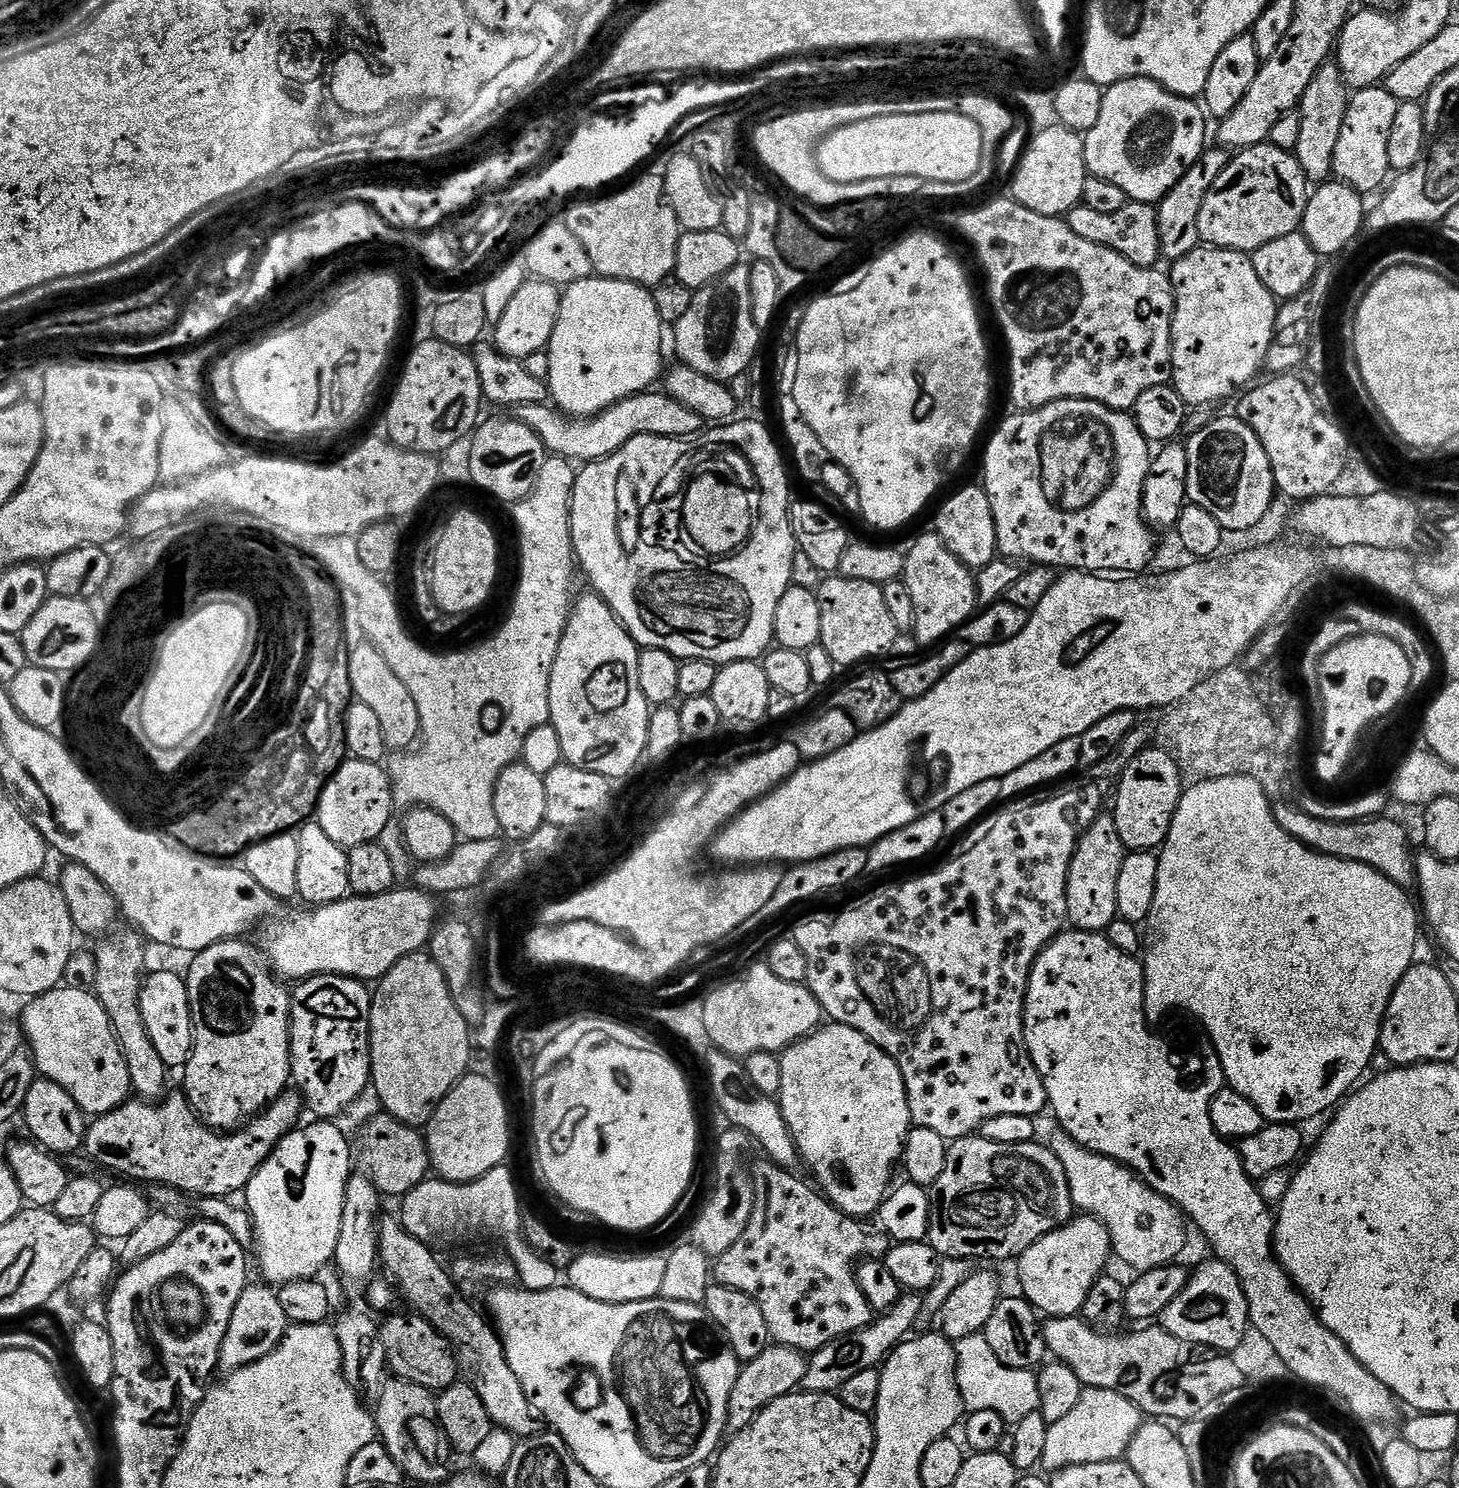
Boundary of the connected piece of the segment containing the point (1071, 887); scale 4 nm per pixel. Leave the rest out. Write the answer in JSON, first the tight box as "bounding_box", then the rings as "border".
{"bounding_box":[1066,815,1126,933],"border":[[[1111,815],[1097,816],[1096,823],[1091,824],[1080,837],[1074,850],[1074,858],[1070,862],[1066,886],[1067,923],[1075,931],[1103,933],[1110,926],[1110,922],[1117,920],[1118,874],[1122,870],[1125,855],[1126,849],[1118,838]]]}

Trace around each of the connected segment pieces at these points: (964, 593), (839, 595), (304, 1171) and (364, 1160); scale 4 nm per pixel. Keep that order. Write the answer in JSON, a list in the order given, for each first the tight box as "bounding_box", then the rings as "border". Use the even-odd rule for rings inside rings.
[{"bounding_box":[902,534,977,645],"border":[[[936,534],[918,537],[913,542],[912,549],[907,549],[902,579],[906,590],[910,590],[910,598],[914,598],[911,635],[916,636],[920,644],[939,645],[967,624],[977,611],[976,577],[973,569],[964,565],[948,550]]]},{"bounding_box":[815,574,898,669],"border":[[[832,574],[821,579],[815,594],[818,598],[818,611],[822,613],[819,645],[825,648],[836,666],[841,669],[852,668],[855,664],[872,660],[895,646],[898,633],[894,618],[886,607],[881,585],[874,582],[854,582],[854,578]]]},{"bounding_box":[246,1123,354,1286],"border":[[[305,1123],[284,1135],[270,1158],[250,1178],[246,1189],[246,1207],[252,1216],[254,1260],[260,1263],[260,1272],[265,1276],[261,1277],[272,1286],[319,1277],[319,1272],[336,1259],[338,1234],[342,1230],[342,1202],[348,1179],[354,1174],[354,1148],[348,1145],[343,1130],[336,1125],[339,1123],[312,1123],[316,1124]]]},{"bounding_box":[358,1114,430,1198],"border":[[[387,1114],[372,1116],[364,1124],[360,1132],[360,1148],[358,1144],[358,1164],[363,1175],[374,1182],[381,1197],[396,1196],[403,1198],[414,1186],[429,1179],[430,1161],[425,1137],[417,1129],[403,1124]],[[420,1135],[420,1136],[419,1136]]]}]

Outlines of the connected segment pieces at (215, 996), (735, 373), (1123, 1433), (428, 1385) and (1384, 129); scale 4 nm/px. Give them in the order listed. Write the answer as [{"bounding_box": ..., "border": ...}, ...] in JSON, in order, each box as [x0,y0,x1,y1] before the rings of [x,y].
[{"bounding_box":[182,939,292,1130],"border":[[[243,939],[223,940],[206,950],[195,953],[191,957],[192,965],[186,971],[186,983],[188,985],[188,997],[190,998],[190,1010],[192,1011],[192,1057],[182,1069],[184,1085],[182,1091],[188,1098],[192,1111],[199,1116],[203,1124],[207,1124],[213,1130],[235,1130],[245,1122],[264,1111],[268,1105],[283,1094],[292,1080],[292,1041],[288,1035],[288,1024],[292,1020],[292,998],[289,989],[274,975],[267,959],[255,947],[244,944]]]},{"bounding_box":[674,262,762,382],"border":[[[741,262],[710,286],[699,289],[690,302],[690,310],[674,325],[676,360],[711,380],[731,382],[749,371],[760,348],[762,330],[754,326],[750,307],[751,267]]]},{"bounding_box":[1043,1388,1141,1470],"border":[[[1085,1388],[1078,1398],[1078,1406],[1074,1406],[1074,1410],[1070,1410],[1070,1414],[1062,1418],[1062,1422],[1048,1425],[1043,1467],[1059,1470],[1090,1462],[1121,1459],[1127,1453],[1141,1423],[1141,1410],[1134,1406],[1134,1402],[1130,1402],[1130,1398],[1114,1394],[1114,1390]]]},{"bounding_box":[379,1312,457,1394],"border":[[[404,1312],[398,1313],[397,1316],[389,1315],[389,1320],[379,1325],[379,1341],[384,1351],[387,1371],[395,1379],[417,1384],[434,1394],[442,1393],[457,1383],[456,1356],[446,1338],[442,1338],[442,1334],[438,1334],[438,1330],[434,1330],[434,1326],[426,1322],[423,1316]]]},{"bounding_box":[1332,86,1400,194],"border":[[[1383,86],[1357,88],[1349,95],[1346,118],[1342,118],[1342,131],[1338,133],[1338,146],[1334,149],[1332,176],[1335,179],[1361,194],[1379,193],[1385,187],[1390,176],[1390,154],[1386,154],[1386,149],[1400,103]]]}]

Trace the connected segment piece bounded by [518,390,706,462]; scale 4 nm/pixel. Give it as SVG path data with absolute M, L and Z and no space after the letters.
M663 390L640 392L625 400L619 400L614 406L596 416L584 419L565 416L563 412L547 403L531 404L518 409L518 419L544 443L545 449L553 456L564 456L573 462L595 462L614 454L630 438L639 436L665 436L671 440L687 440L697 436L705 427L705 420L690 406L682 406L674 397Z

